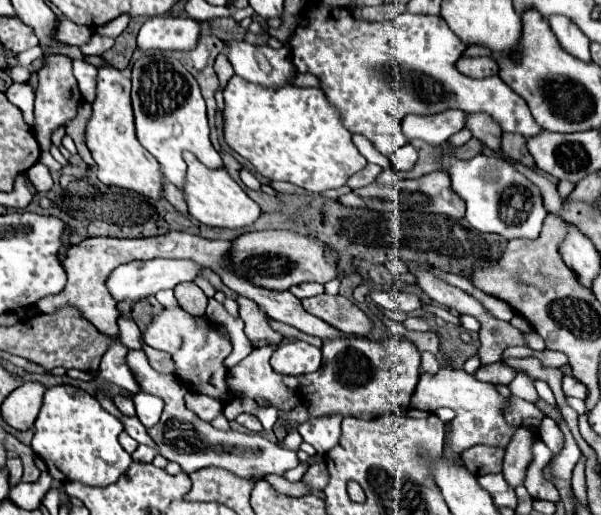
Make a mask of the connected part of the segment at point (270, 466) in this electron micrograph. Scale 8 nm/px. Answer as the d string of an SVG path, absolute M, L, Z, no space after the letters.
M129 349L127 361L129 361L131 373L135 375L135 381L141 387L141 391L143 393L155 393L157 397L163 399L163 403L165 403L163 421L159 421L155 427L151 427L149 433L155 439L159 453L163 457L167 457L169 461L179 463L185 473L193 473L201 467L215 465L215 467L229 469L239 477L263 477L265 473L281 475L283 471L299 465L297 451L281 449L275 443L263 439L261 435L243 435L237 431L217 431L209 423L201 421L193 411L189 411L185 407L183 397L187 393L187 387L177 377L161 375L155 369L151 369L143 351Z

